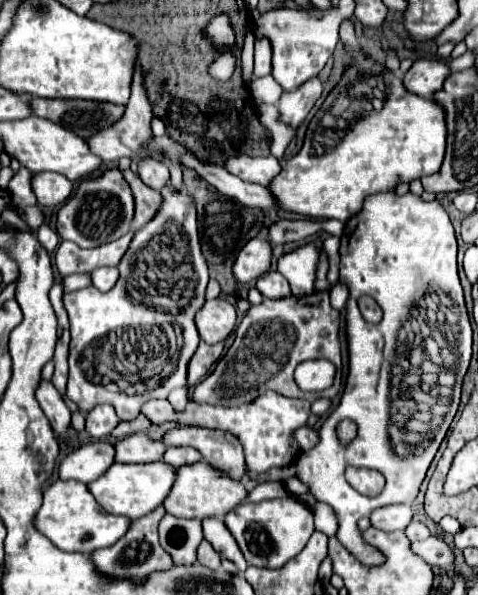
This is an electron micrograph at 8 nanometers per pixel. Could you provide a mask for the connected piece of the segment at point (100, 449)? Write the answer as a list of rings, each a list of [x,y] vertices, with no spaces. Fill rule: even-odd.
[[[90,442],[74,448],[60,460],[60,480],[80,480],[84,484],[96,480],[114,462],[114,446],[108,442]]]

